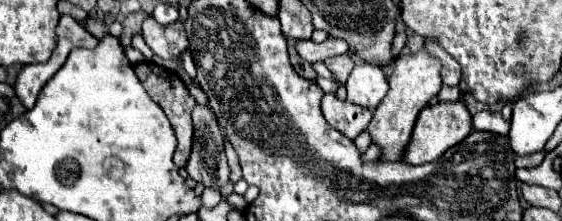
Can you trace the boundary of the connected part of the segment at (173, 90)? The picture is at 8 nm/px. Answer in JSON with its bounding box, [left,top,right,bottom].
[135,62,197,168]

